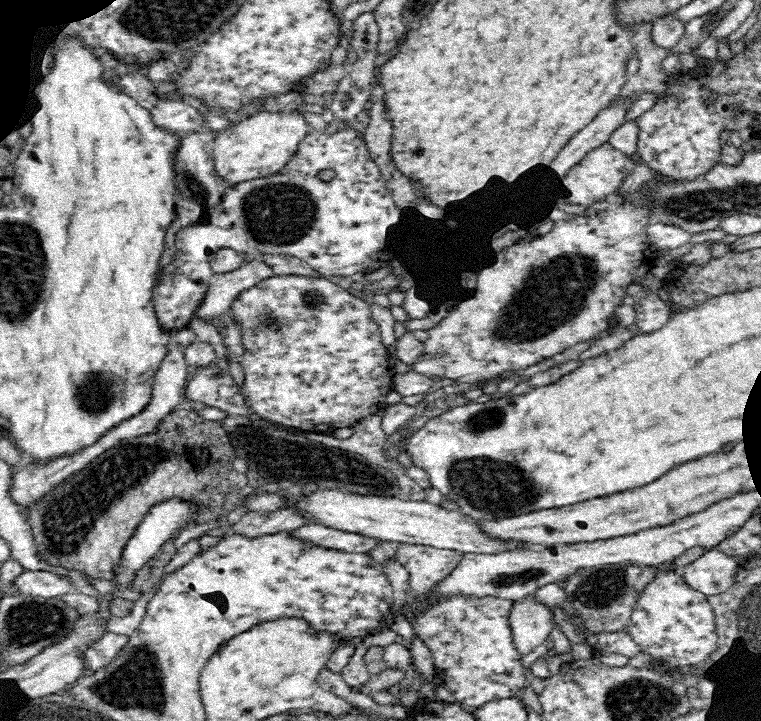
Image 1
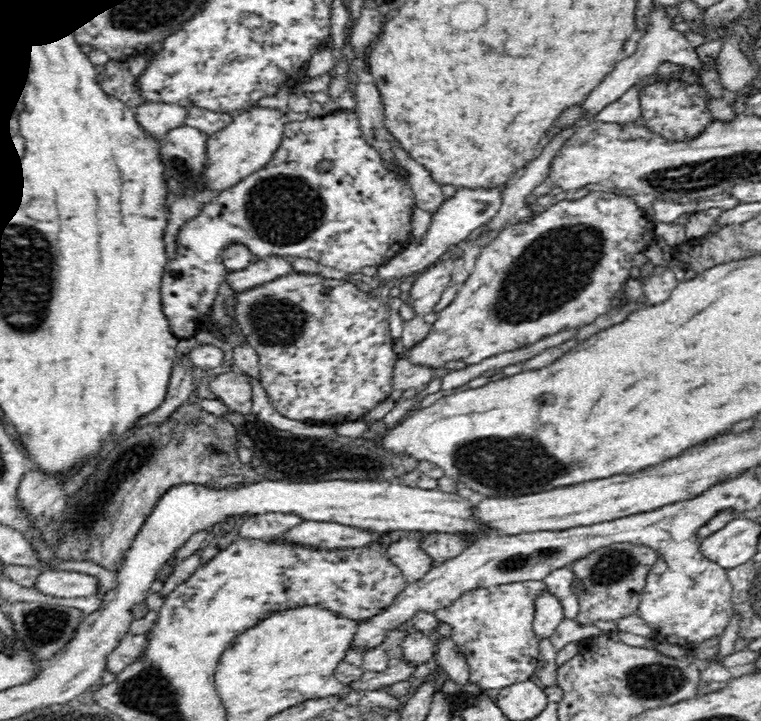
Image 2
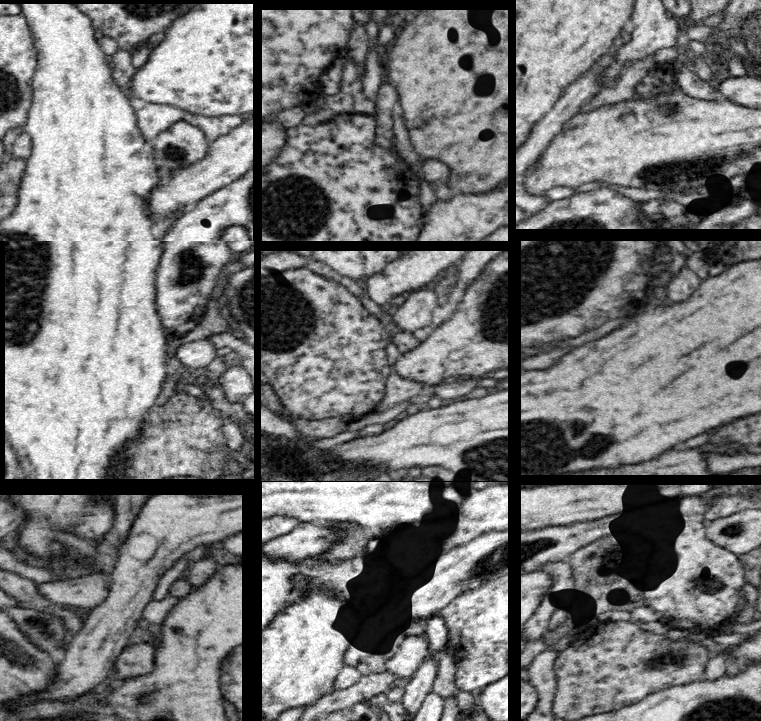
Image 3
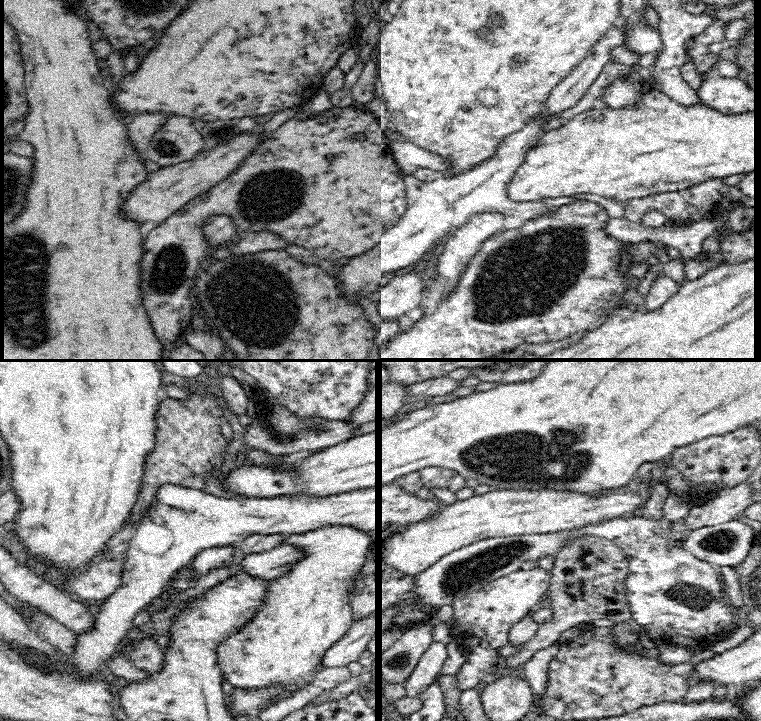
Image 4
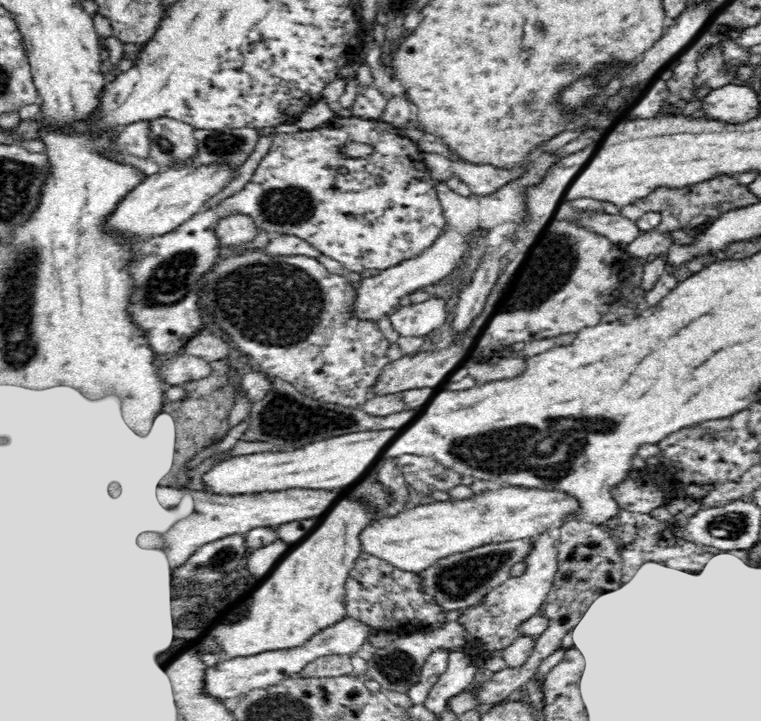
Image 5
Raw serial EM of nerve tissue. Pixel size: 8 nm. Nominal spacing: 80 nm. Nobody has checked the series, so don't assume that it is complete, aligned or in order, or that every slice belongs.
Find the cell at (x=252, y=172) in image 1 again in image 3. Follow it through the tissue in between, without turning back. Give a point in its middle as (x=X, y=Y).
(x=229, y=156)

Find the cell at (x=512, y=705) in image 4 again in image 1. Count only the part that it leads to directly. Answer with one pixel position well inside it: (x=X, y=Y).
(x=506, y=715)

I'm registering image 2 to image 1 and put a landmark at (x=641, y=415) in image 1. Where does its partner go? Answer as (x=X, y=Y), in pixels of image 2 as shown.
(x=657, y=389)

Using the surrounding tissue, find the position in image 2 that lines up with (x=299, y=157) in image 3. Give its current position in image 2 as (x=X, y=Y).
(x=287, y=153)

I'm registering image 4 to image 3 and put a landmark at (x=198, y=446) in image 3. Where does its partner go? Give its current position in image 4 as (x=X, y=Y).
(x=202, y=460)

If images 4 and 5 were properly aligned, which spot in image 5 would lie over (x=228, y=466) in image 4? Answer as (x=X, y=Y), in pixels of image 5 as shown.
(x=229, y=459)

